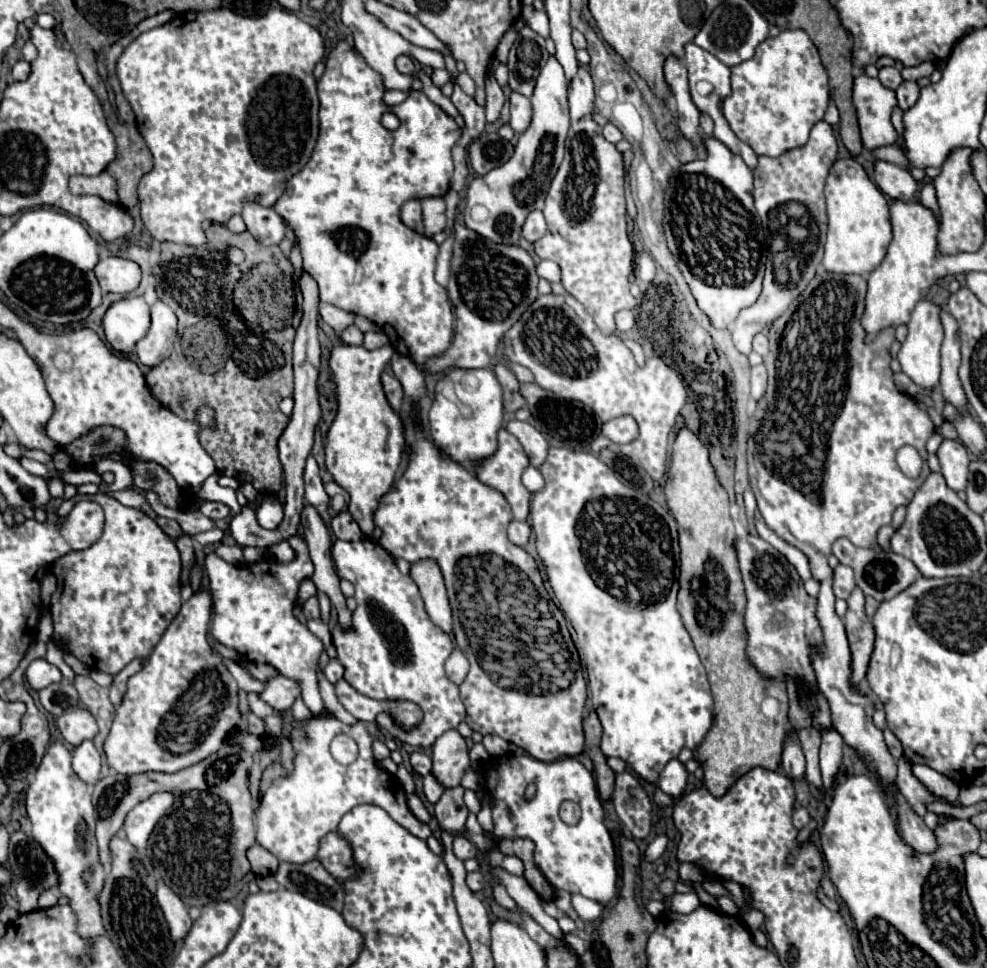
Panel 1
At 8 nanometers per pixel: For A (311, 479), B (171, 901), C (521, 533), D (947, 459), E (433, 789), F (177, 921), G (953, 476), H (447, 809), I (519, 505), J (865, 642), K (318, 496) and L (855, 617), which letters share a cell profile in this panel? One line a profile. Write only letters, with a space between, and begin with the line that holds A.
A K
B F
C
D G
E
H
I
J L

